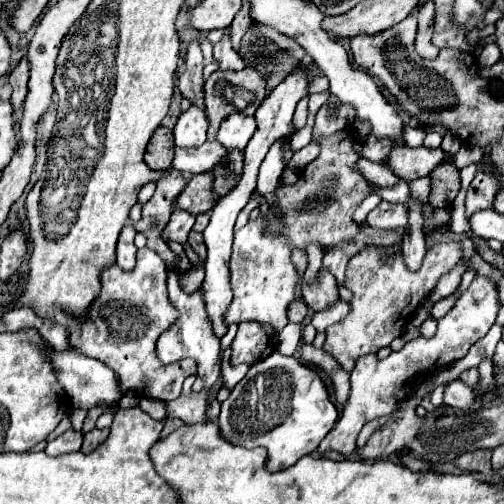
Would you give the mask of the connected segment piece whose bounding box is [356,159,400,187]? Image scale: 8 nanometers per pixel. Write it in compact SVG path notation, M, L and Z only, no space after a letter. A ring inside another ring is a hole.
M360 159L360 163L356 163L356 169L362 171L370 183L376 183L380 187L394 187L400 181L388 167L382 167L380 163L372 163L368 159Z

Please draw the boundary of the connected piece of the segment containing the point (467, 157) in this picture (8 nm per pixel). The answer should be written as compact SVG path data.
M462 147L462 149L454 155L454 165L456 165L458 169L462 169L462 167L466 167L466 165L478 163L482 157L484 157L484 149L480 149L480 147Z

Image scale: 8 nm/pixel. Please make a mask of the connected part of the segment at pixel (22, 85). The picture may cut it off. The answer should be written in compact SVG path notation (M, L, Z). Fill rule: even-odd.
M24 57L20 63L18 63L18 67L10 73L10 85L12 85L12 105L14 105L14 109L18 111L18 107L20 107L20 103L24 101L24 97L26 97L26 83L28 83L28 77L30 77L30 67L28 67L28 59Z

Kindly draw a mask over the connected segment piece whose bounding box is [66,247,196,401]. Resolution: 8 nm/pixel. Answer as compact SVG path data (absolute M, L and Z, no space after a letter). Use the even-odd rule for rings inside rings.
M144 247L138 251L138 261L132 271L124 271L118 265L104 267L104 271L100 273L102 291L92 301L92 307L88 309L88 315L84 319L66 315L68 343L80 353L110 367L116 379L120 379L122 393L134 389L142 397L172 401L180 397L184 379L196 373L194 359L186 358L164 365L156 357L158 337L166 329L170 329L179 316L168 299L167 279L168 271L164 269L160 255Z

